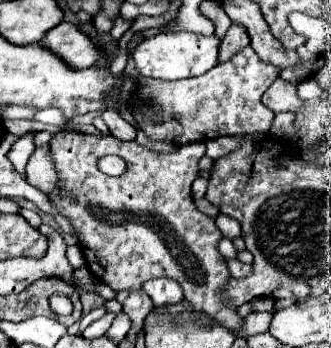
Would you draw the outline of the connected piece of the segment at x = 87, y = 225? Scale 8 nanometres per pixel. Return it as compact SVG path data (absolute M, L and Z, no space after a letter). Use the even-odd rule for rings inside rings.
M61 131L51 137L49 145L55 171L59 175L59 185L47 195L49 199L53 199L53 207L57 207L63 217L71 219L75 235L85 255L85 263L101 283L109 285L115 293L119 293L125 289L137 291L141 289L141 283L155 277L169 277L183 287L185 299L197 311L205 311L219 325L231 331L239 331L243 319L237 315L235 309L223 305L219 297L219 291L225 287L225 281L229 279L225 259L217 251L217 243L223 235L211 217L197 211L191 197L191 183L199 175L197 163L205 155L205 143L181 145L175 153L161 155L141 147L135 141L119 141L113 135L95 137L85 133ZM109 153L119 155L127 163L127 173L123 173L121 177L109 177L97 169L97 159Z

